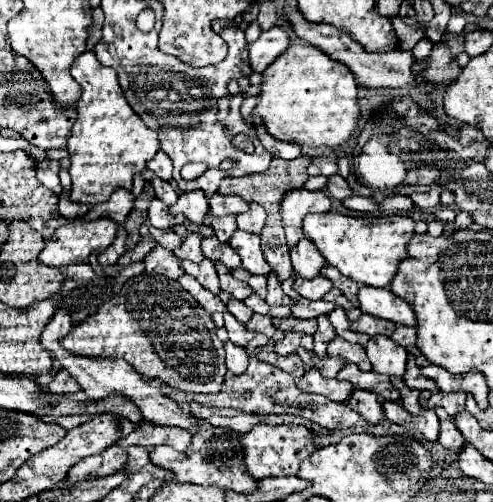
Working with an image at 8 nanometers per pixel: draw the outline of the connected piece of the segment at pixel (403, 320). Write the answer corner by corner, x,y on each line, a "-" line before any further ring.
361,287
359,289
359,307
363,313
387,319
395,325
415,325
415,313
403,299
393,295
389,289

